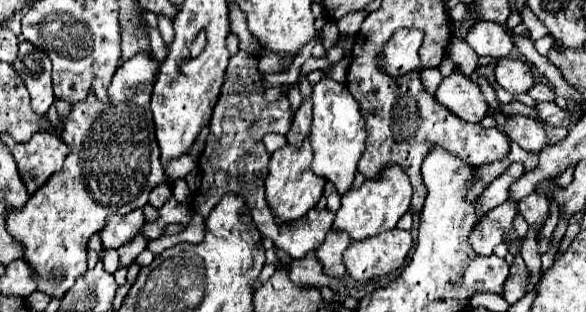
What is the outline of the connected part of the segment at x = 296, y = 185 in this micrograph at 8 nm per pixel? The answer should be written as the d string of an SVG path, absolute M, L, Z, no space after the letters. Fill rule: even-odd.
M309 135L305 137L305 141L301 145L285 145L271 155L265 187L267 187L267 201L279 223L295 221L295 219L303 217L319 201L325 179L317 177L311 171L311 167L309 167L311 159L313 159L313 153L311 153L311 145L309 145Z

